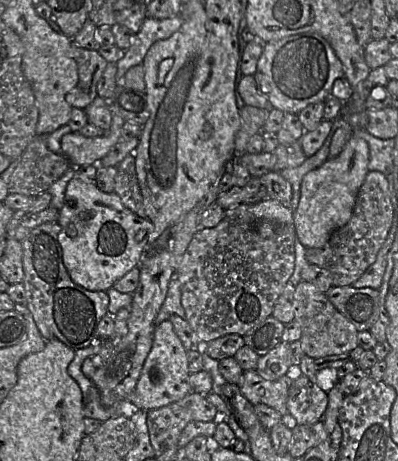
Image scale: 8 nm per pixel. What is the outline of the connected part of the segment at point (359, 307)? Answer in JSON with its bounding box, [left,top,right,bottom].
[325,286,380,330]

